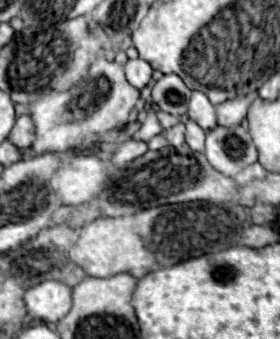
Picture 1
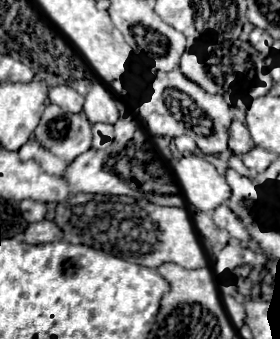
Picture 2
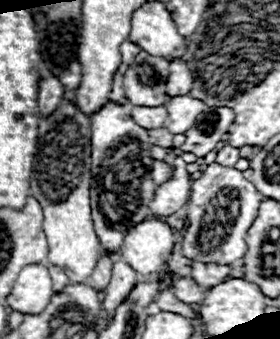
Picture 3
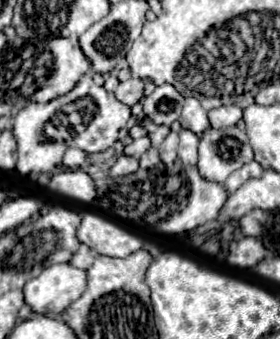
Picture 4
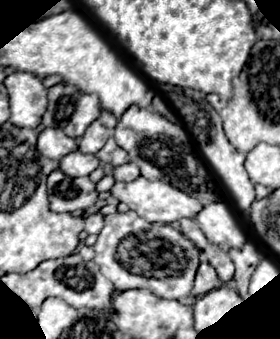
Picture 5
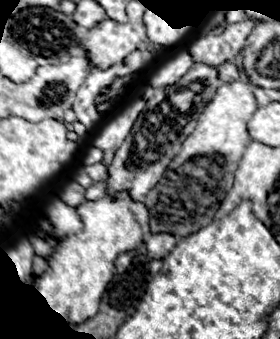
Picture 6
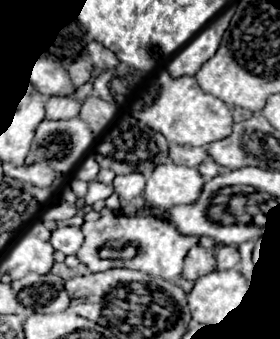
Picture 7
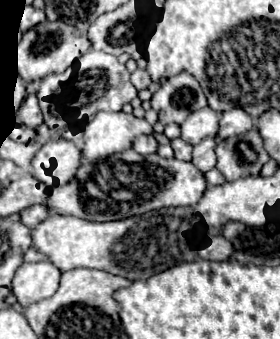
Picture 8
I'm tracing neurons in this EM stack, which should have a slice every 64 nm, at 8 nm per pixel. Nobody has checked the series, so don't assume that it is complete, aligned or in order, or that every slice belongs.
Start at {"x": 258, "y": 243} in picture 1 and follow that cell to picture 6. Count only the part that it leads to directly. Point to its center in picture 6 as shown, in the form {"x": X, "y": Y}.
{"x": 159, "y": 247}

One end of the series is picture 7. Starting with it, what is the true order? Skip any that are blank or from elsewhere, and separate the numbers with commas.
7, 1, 4, 2, 3, 8, 5, 6

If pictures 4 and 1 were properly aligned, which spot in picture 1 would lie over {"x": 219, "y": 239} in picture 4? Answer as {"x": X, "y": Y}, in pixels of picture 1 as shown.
{"x": 227, "y": 219}

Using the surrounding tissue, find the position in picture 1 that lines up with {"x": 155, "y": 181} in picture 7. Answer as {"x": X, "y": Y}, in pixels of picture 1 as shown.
{"x": 103, "y": 174}

